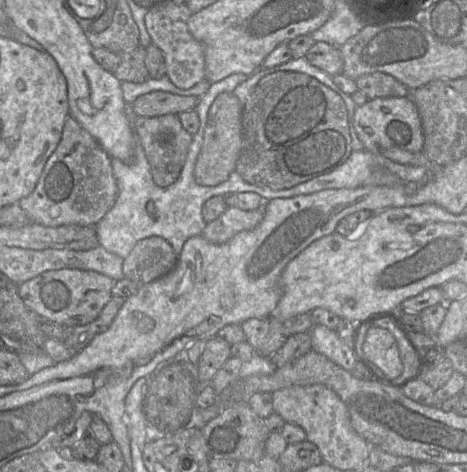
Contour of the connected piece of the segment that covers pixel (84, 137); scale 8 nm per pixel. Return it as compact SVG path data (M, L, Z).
M67 116L61 140L33 192L18 204L31 222L43 226L95 226L114 206L119 193L111 165L110 156L99 143L72 116Z

